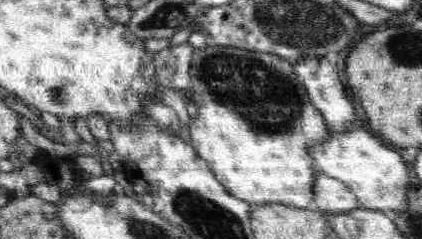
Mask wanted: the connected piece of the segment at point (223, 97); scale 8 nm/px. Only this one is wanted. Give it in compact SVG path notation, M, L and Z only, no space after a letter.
M209 44L205 49L198 49L192 59L190 59L190 84L192 84L191 92L193 94L193 100L198 109L198 119L191 121L188 124L188 128L185 129L185 134L189 136L189 143L193 146L198 156L208 162L210 169L214 172L216 179L222 183L222 185L232 195L247 201L252 206L256 205L268 205L268 204L282 204L290 206L291 208L306 209L309 207L314 199L314 179L320 172L314 163L314 158L308 153L308 149L316 143L322 143L326 141L326 137L330 137L331 131L326 125L325 118L322 116L318 108L315 108L310 102L308 92L302 82L298 80L296 72L290 67L292 61L283 57L276 57L271 53L254 52L250 50L242 50L234 47L216 47L216 45Z

